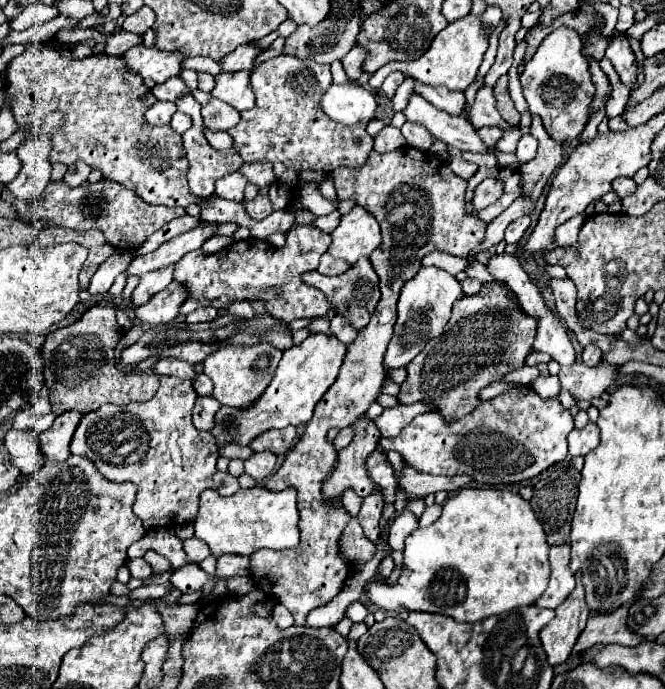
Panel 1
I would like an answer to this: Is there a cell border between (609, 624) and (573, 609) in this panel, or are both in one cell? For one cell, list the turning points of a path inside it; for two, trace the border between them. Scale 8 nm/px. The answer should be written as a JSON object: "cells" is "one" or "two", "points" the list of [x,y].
{"cells":"two","points":[[566,663],[566,661],[569,659],[573,651],[573,647],[577,644],[578,638],[581,636],[583,629],[585,629],[586,627],[590,612]]}

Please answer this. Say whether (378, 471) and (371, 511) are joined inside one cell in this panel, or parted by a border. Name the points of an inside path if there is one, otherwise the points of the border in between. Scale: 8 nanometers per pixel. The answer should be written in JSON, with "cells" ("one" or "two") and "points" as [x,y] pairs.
{"cells":"two","points":[[380,492],[383,494],[384,497],[384,509],[382,510],[379,525],[380,534]]}

